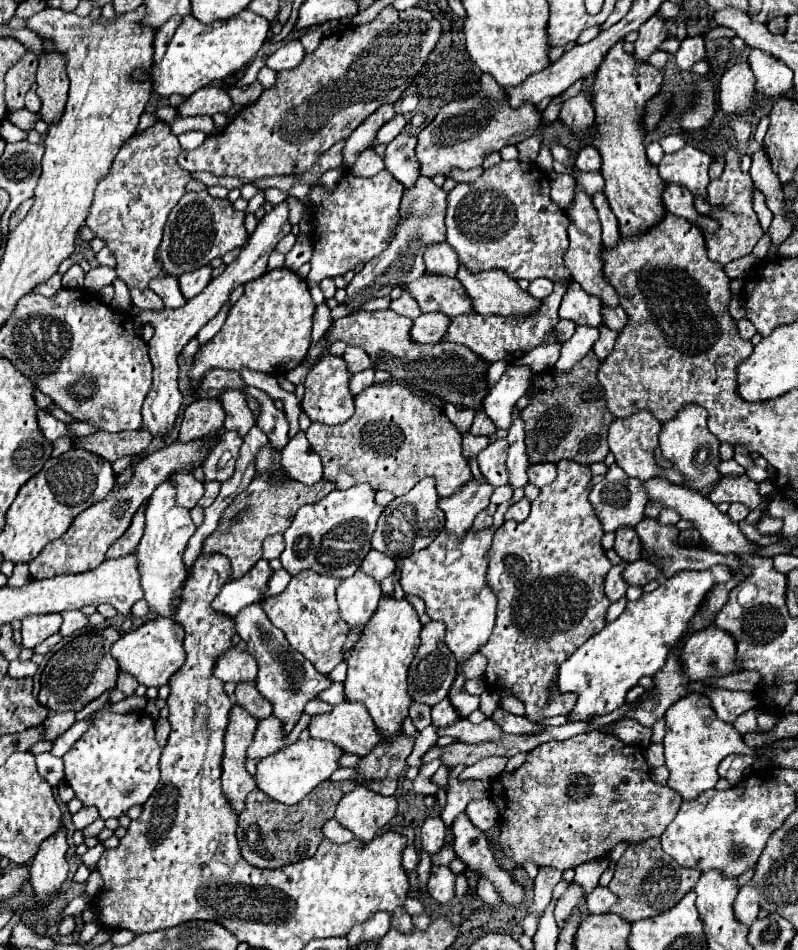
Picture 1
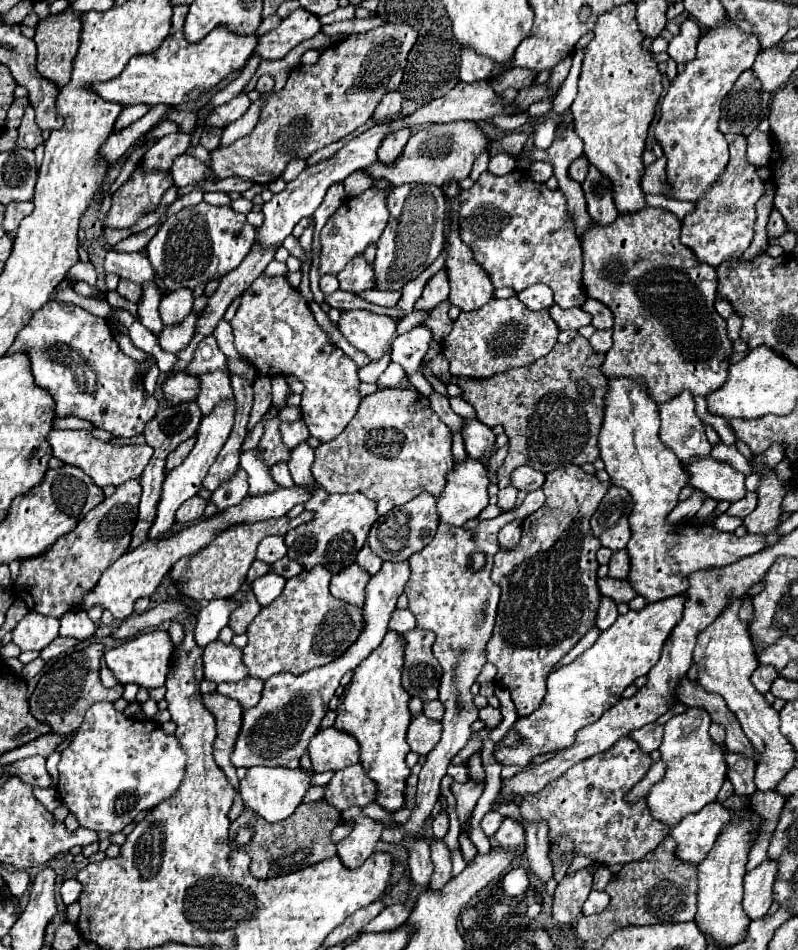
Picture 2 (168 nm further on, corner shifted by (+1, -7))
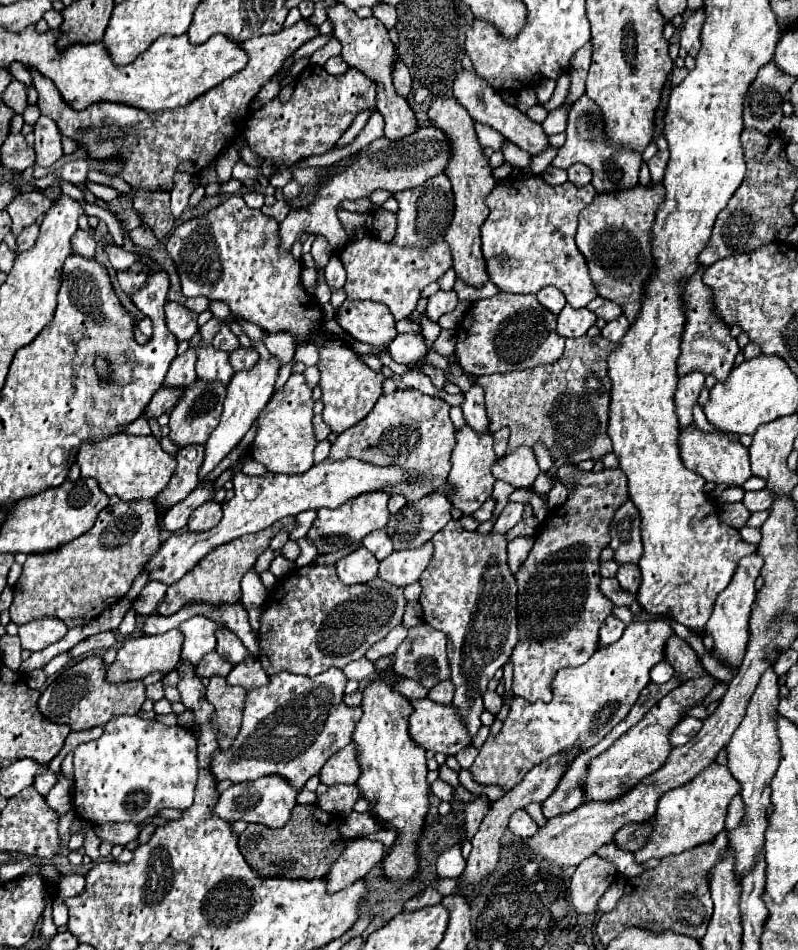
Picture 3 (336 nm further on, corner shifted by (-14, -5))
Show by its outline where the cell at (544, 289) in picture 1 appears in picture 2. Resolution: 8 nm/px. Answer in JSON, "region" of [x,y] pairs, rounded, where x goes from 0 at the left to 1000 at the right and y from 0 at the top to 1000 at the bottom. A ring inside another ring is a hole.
{"region":[[[672,299],[659,303],[657,307],[649,309],[649,314],[659,320],[659,324],[664,326],[679,326],[679,324],[689,324],[692,318],[692,305],[682,299]]]}

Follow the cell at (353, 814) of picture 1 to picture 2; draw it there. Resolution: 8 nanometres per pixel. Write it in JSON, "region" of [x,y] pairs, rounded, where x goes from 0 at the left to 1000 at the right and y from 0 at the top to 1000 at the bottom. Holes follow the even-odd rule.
{"region":[[[449,848],[431,853],[429,861],[441,863],[444,874],[441,874],[441,878],[436,882],[431,882],[431,884],[426,884],[421,888],[424,903],[426,903],[426,907],[431,912],[444,916],[444,914],[454,912],[461,901],[466,901],[469,891],[474,888],[476,878],[479,878],[481,872],[471,863],[454,859],[454,853]]]}

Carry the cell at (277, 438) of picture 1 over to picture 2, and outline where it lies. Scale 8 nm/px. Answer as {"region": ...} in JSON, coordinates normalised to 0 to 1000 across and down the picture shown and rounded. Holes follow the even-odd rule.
{"region":[[[381,442],[353,444],[353,461],[361,472],[371,472],[376,465],[383,465],[388,461],[388,455],[386,455],[386,448],[381,446]]]}

